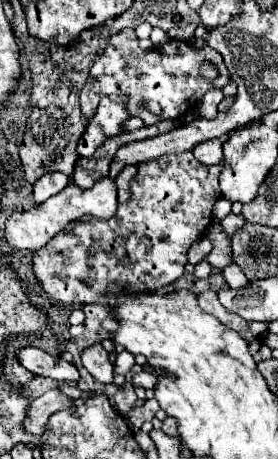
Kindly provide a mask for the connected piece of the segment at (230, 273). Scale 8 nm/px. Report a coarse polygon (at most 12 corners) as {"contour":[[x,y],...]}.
{"contour":[[234,260],[222,270],[230,288],[240,288],[248,282]]}

